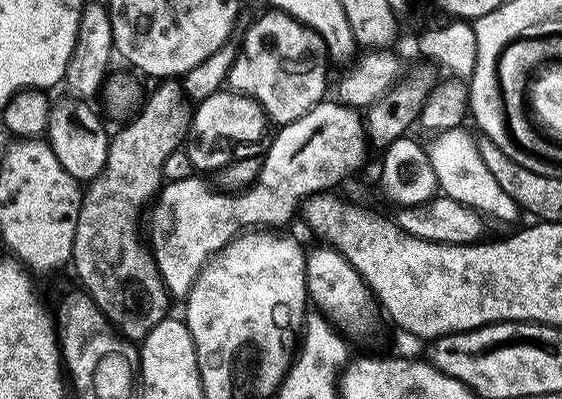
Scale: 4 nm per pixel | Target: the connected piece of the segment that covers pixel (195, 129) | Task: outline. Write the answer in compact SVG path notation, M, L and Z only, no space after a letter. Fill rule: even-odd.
M221 88L213 96L194 107L195 115L189 118L189 129L185 139L185 151L191 158L200 158L209 165L223 166L234 158L251 158L264 153L269 142L269 119L261 104L238 92Z

